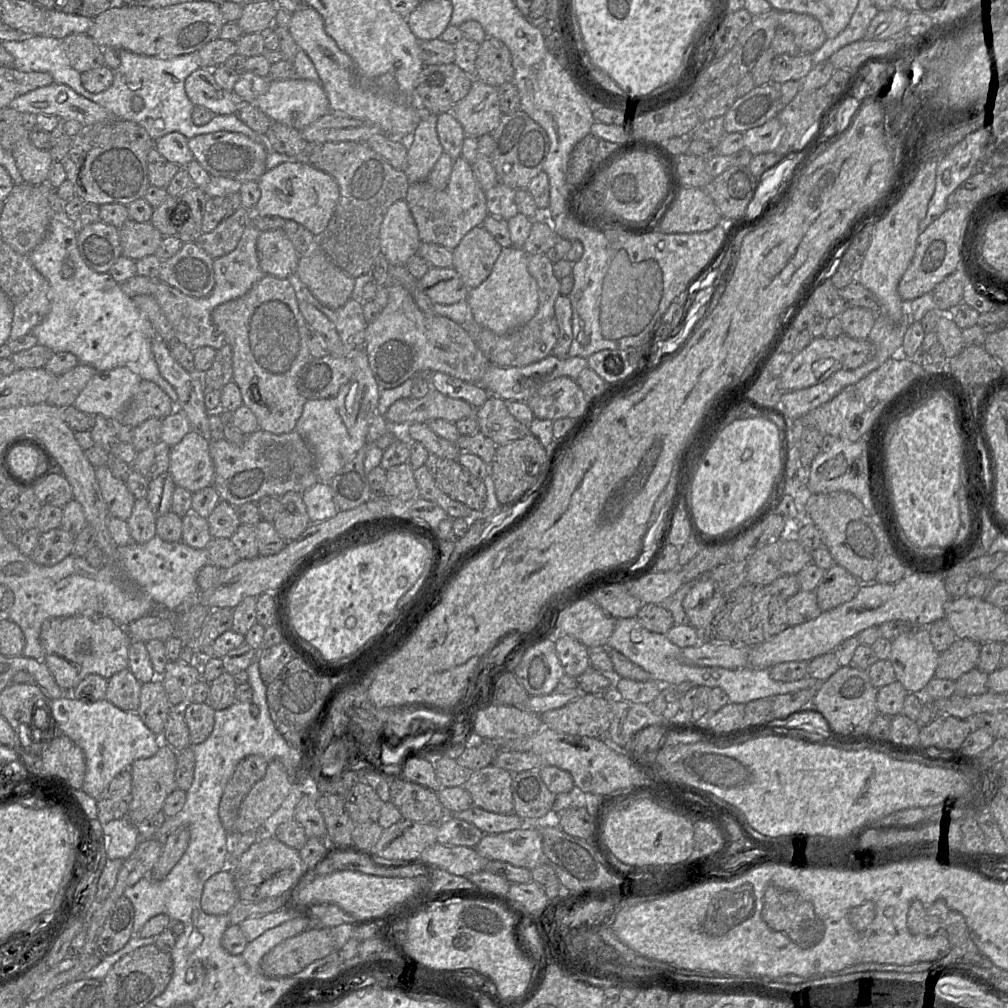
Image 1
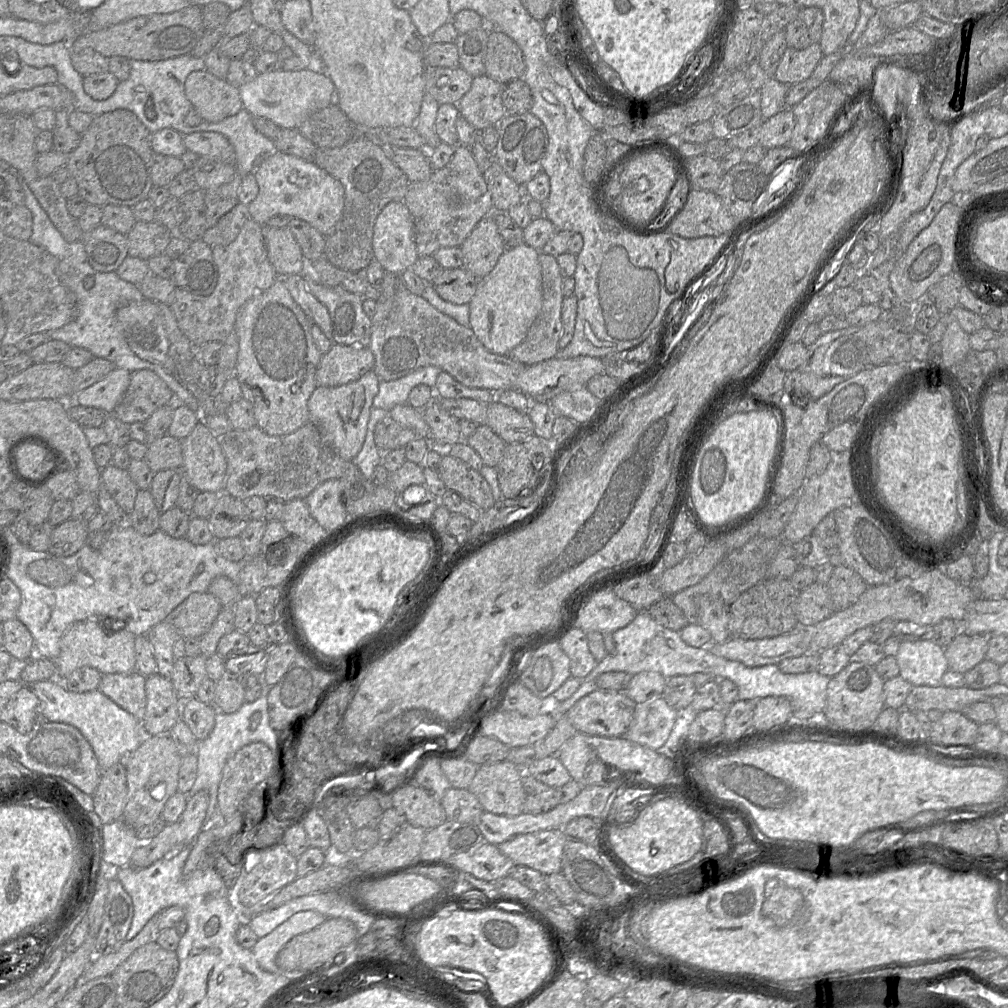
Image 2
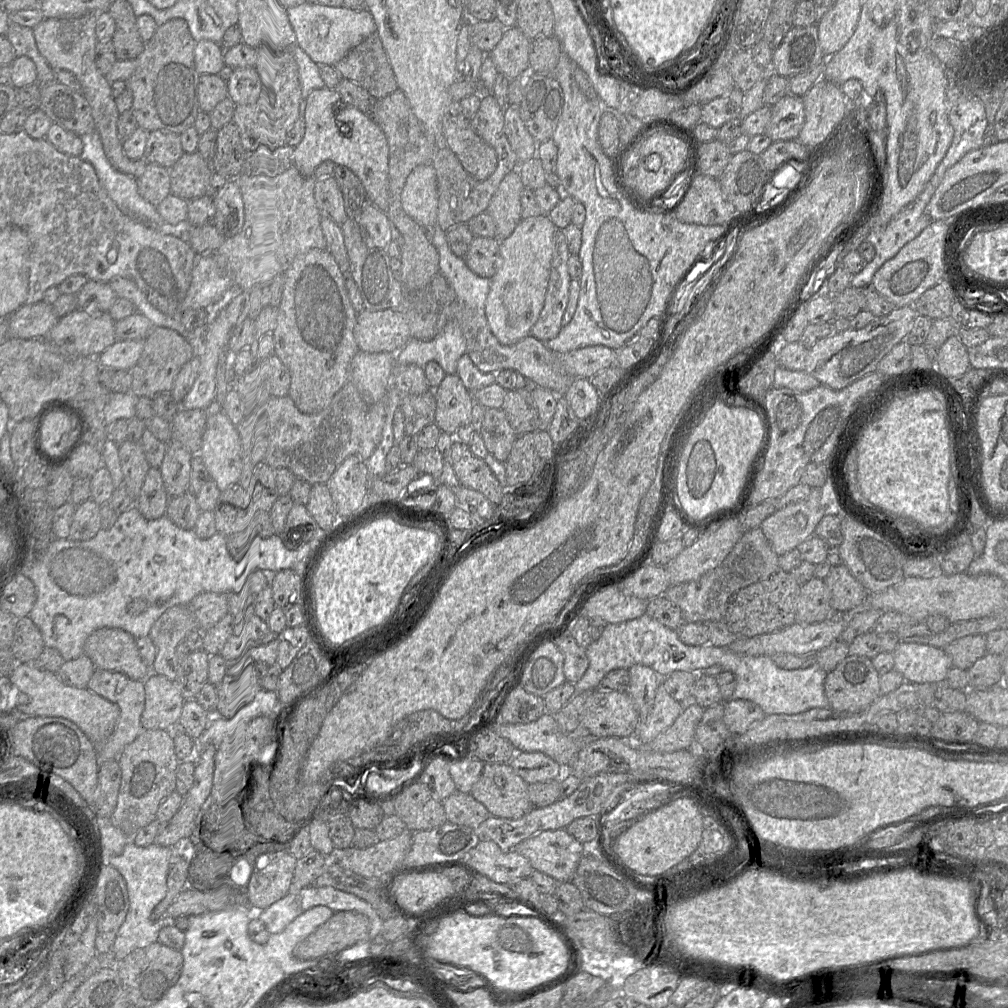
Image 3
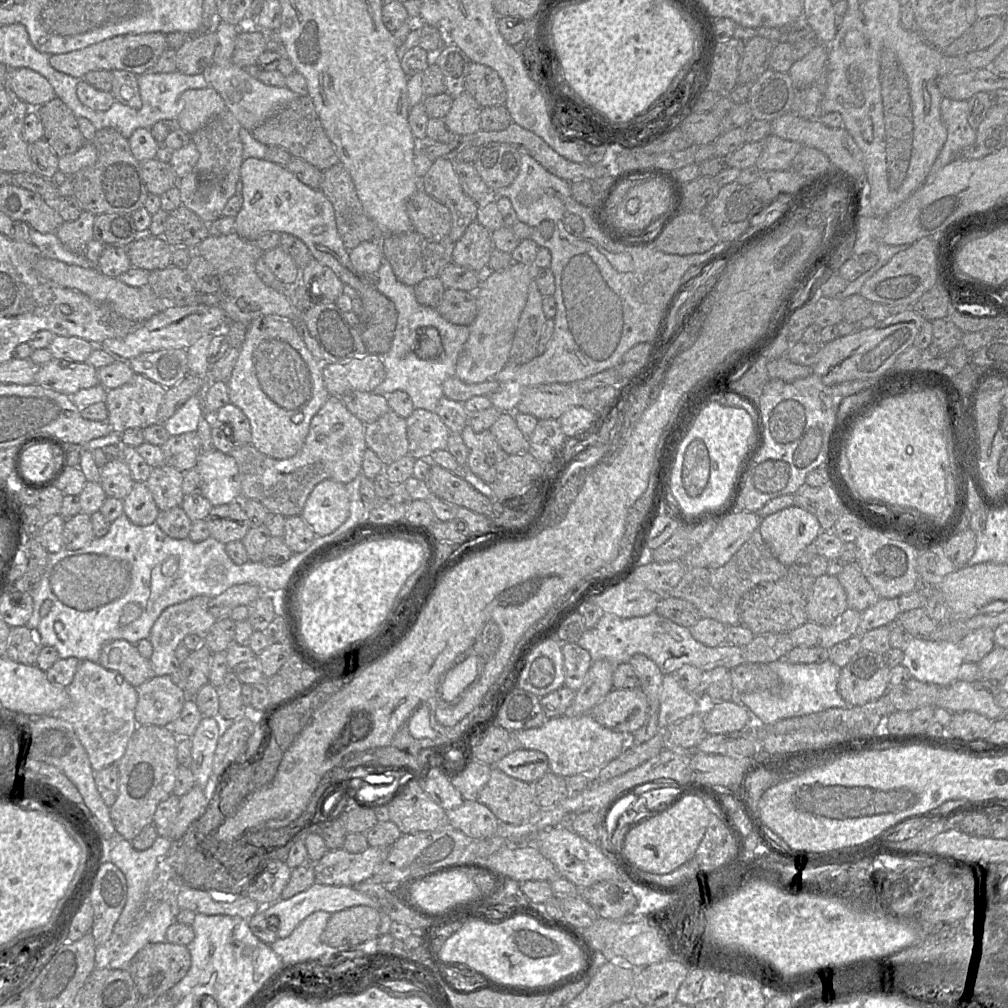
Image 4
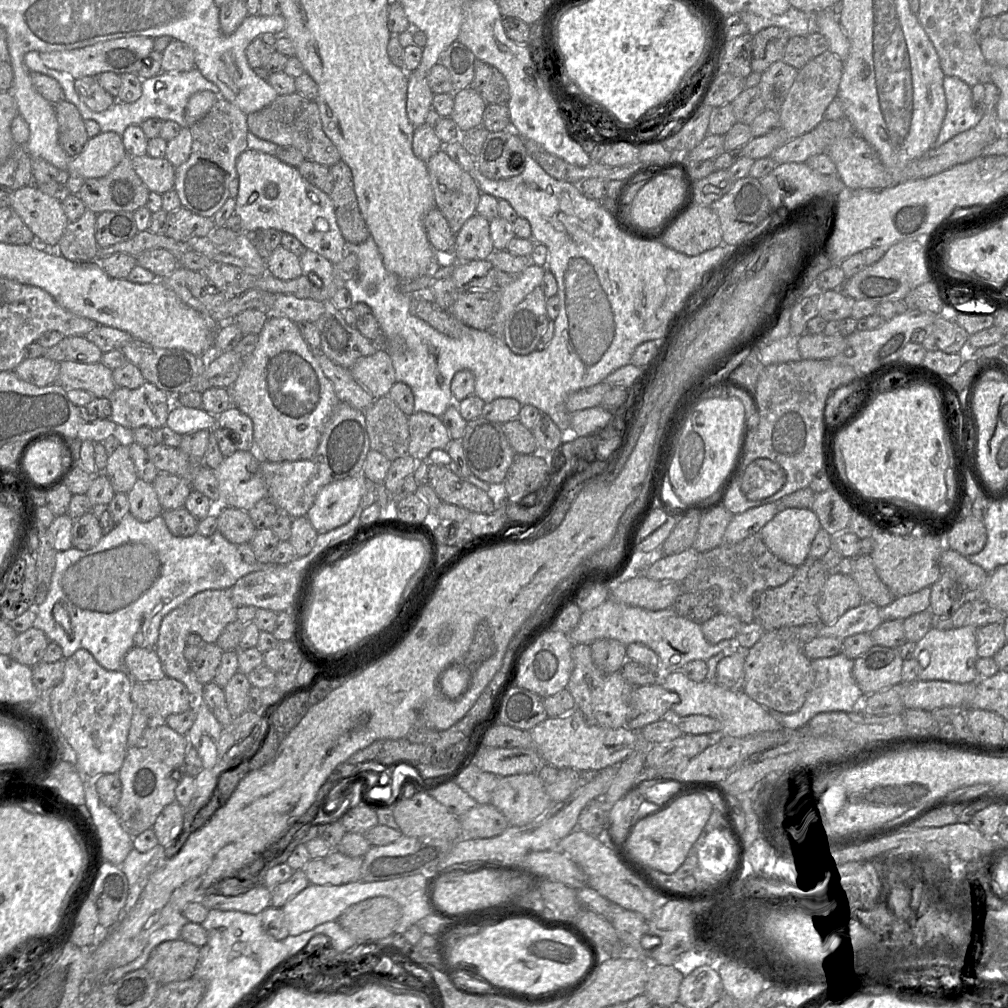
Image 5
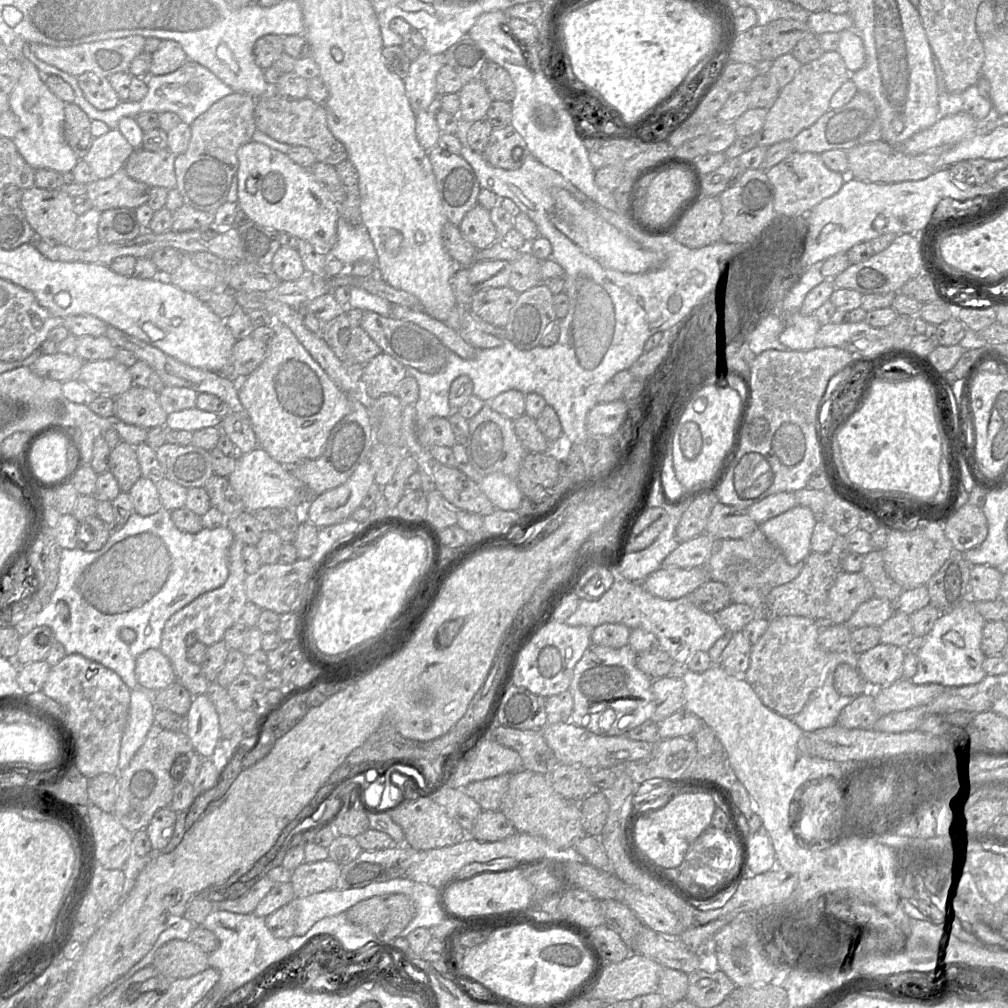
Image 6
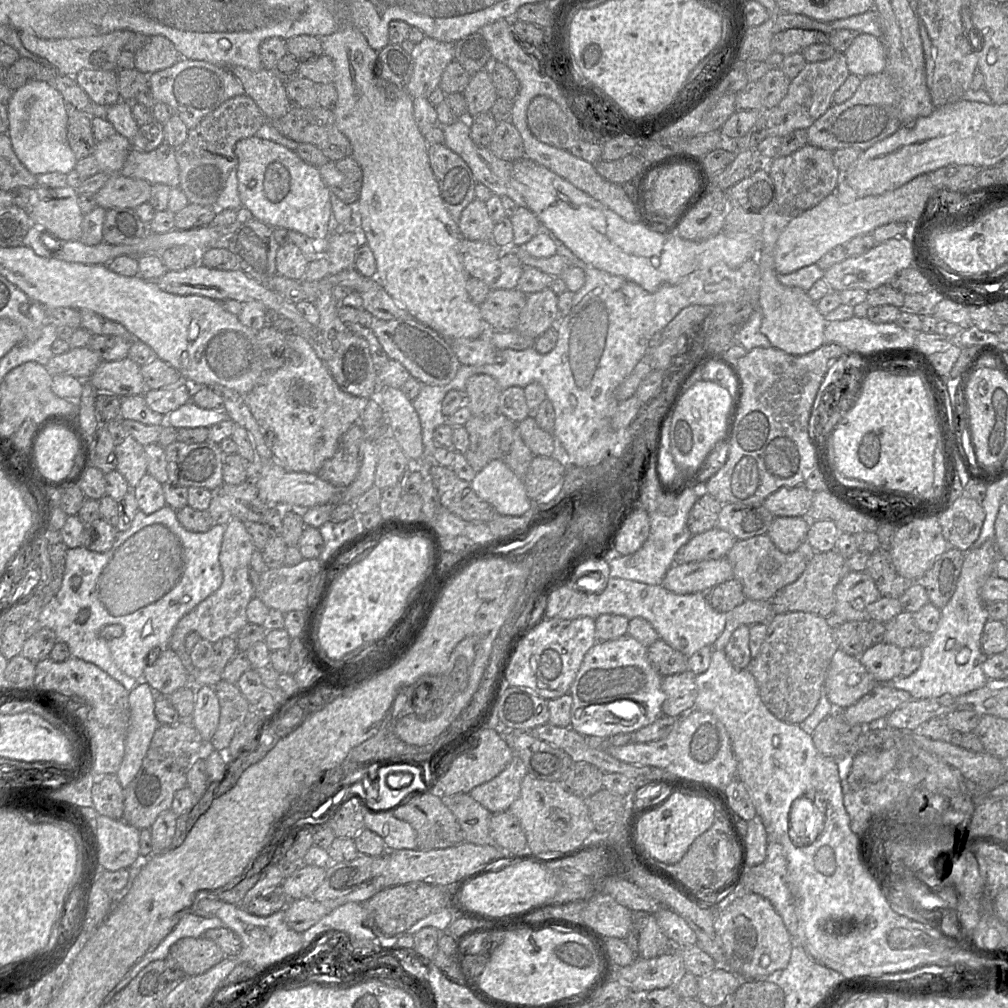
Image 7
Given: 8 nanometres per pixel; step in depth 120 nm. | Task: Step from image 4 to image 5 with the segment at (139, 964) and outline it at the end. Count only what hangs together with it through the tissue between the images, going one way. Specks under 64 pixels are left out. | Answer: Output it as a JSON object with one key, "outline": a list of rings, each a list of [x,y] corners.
{"outline":[[[181,938],[158,944],[150,953],[144,968],[159,985],[182,981],[195,973],[200,947]]]}

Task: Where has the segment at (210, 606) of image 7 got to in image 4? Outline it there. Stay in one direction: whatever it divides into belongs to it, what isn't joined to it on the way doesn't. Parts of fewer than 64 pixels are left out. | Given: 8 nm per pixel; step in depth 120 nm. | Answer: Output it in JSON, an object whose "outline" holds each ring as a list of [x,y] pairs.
{"outline":[[[197,596],[185,602],[166,608],[153,624],[149,641],[152,645],[152,655],[149,658],[155,676],[169,676],[180,685],[180,662],[176,650],[188,635],[205,638],[217,619],[209,611],[209,601],[212,597]]]}

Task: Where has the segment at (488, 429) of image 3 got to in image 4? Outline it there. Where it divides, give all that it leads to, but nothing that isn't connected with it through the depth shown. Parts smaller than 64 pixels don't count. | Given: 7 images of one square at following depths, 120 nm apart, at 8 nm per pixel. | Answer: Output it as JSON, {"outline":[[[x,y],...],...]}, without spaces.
{"outline":[[[502,412],[489,430],[507,455],[525,453],[530,450],[529,438],[518,428],[514,413]]]}

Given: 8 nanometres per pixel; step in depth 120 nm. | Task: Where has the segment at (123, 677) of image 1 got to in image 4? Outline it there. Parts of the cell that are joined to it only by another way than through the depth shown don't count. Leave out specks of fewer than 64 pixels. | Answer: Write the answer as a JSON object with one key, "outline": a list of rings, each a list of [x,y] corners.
{"outline":[[[80,660],[73,681],[66,689],[70,696],[70,705],[49,715],[55,715],[72,726],[94,771],[110,765],[117,766],[138,727],[135,720],[138,700],[136,688],[120,673],[108,670],[98,662]]]}

